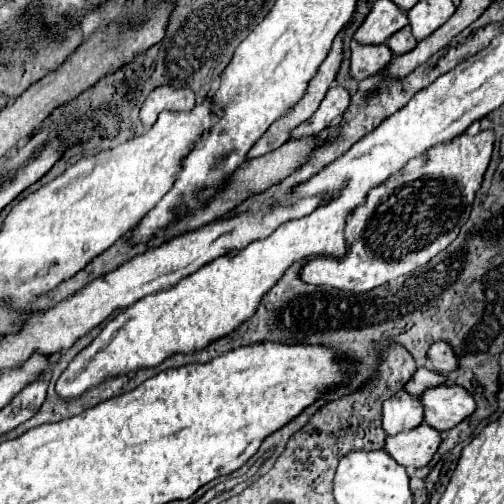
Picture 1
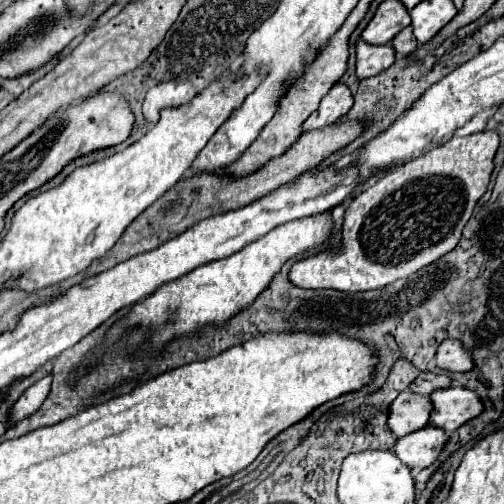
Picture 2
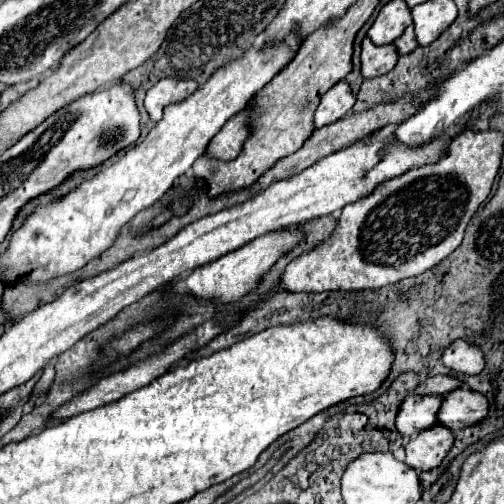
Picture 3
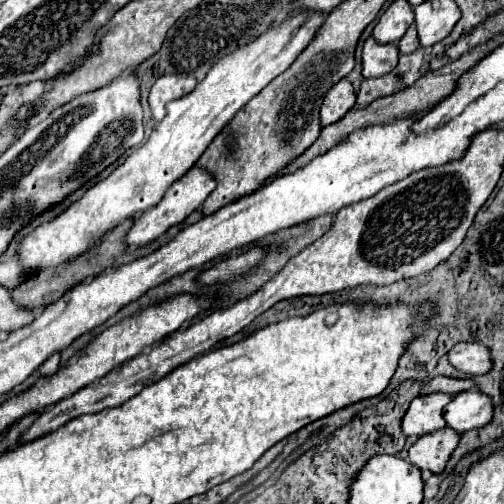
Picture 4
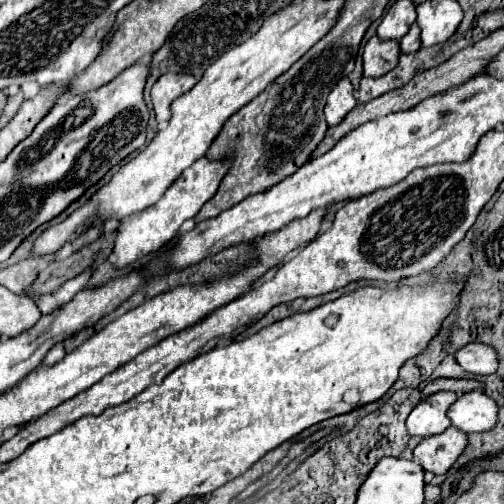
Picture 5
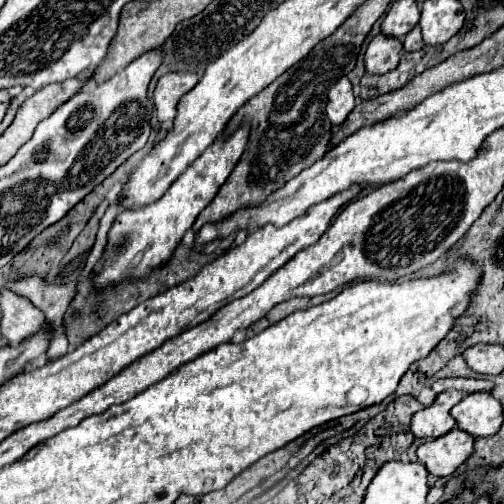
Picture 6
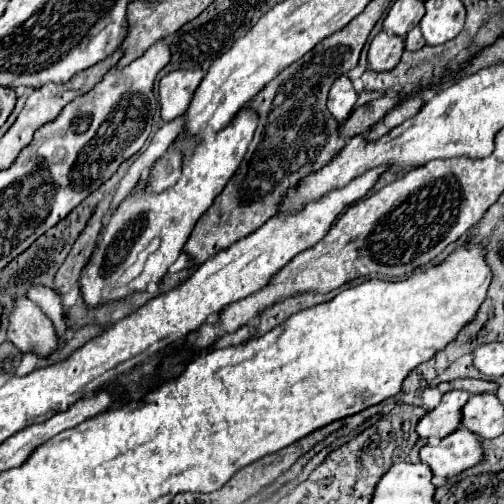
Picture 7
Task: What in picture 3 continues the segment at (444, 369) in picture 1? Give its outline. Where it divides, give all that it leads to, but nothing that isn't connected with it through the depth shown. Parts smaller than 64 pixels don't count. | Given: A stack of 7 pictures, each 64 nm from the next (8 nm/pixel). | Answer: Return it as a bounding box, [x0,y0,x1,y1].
[442,340,484,374]

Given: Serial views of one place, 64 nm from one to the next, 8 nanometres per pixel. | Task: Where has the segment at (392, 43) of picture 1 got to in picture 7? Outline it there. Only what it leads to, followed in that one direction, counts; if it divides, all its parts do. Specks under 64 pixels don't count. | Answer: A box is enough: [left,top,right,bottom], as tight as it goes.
[406,26,426,50]

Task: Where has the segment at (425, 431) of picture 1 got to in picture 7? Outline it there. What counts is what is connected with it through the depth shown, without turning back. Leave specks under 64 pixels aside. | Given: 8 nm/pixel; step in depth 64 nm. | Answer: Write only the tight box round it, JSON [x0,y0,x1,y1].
[420,428,482,478]

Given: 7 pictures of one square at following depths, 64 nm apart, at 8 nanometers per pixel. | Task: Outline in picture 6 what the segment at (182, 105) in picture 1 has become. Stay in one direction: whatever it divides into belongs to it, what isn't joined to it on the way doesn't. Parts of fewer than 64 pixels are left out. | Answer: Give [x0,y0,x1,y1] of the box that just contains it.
[154,72,198,126]

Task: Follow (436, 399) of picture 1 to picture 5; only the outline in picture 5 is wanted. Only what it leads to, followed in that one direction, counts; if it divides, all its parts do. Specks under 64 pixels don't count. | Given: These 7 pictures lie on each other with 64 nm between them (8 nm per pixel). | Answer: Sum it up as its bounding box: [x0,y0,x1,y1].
[448,390,498,434]

